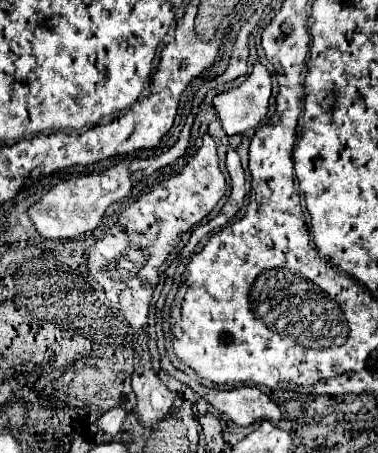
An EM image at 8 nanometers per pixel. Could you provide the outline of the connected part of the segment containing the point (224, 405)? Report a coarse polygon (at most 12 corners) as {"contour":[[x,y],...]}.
{"contour":[[191,388],[237,426],[281,420],[259,388]]}

